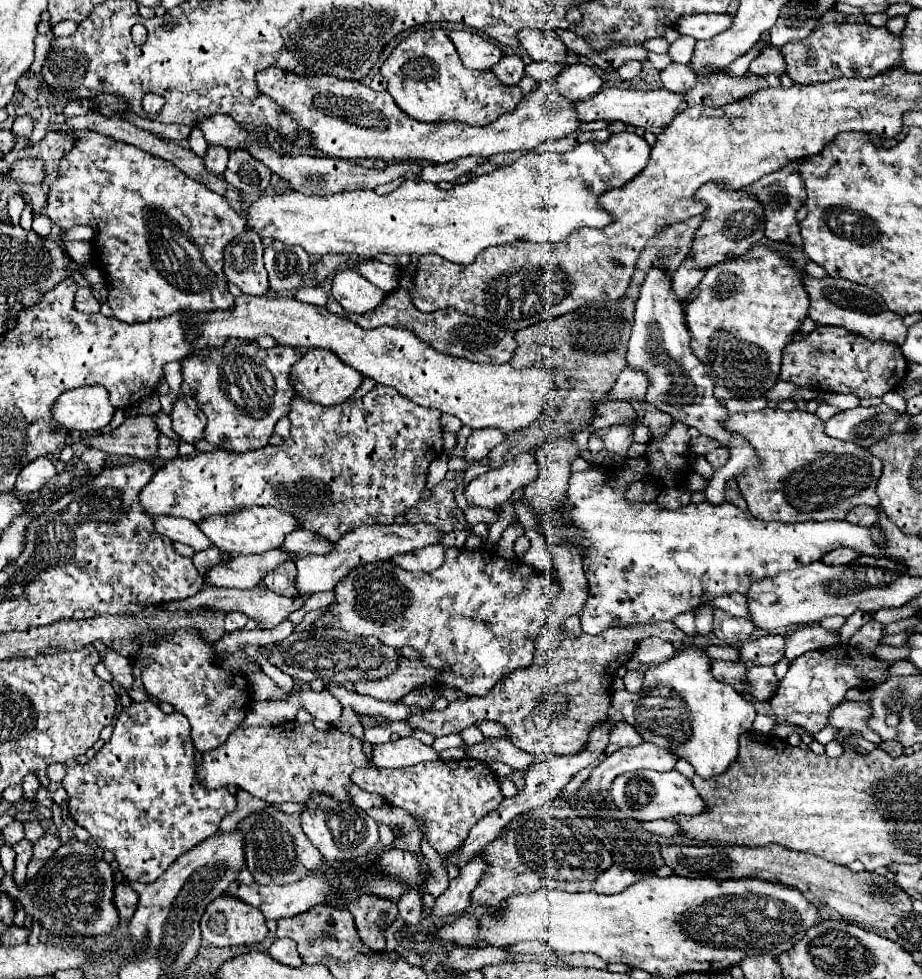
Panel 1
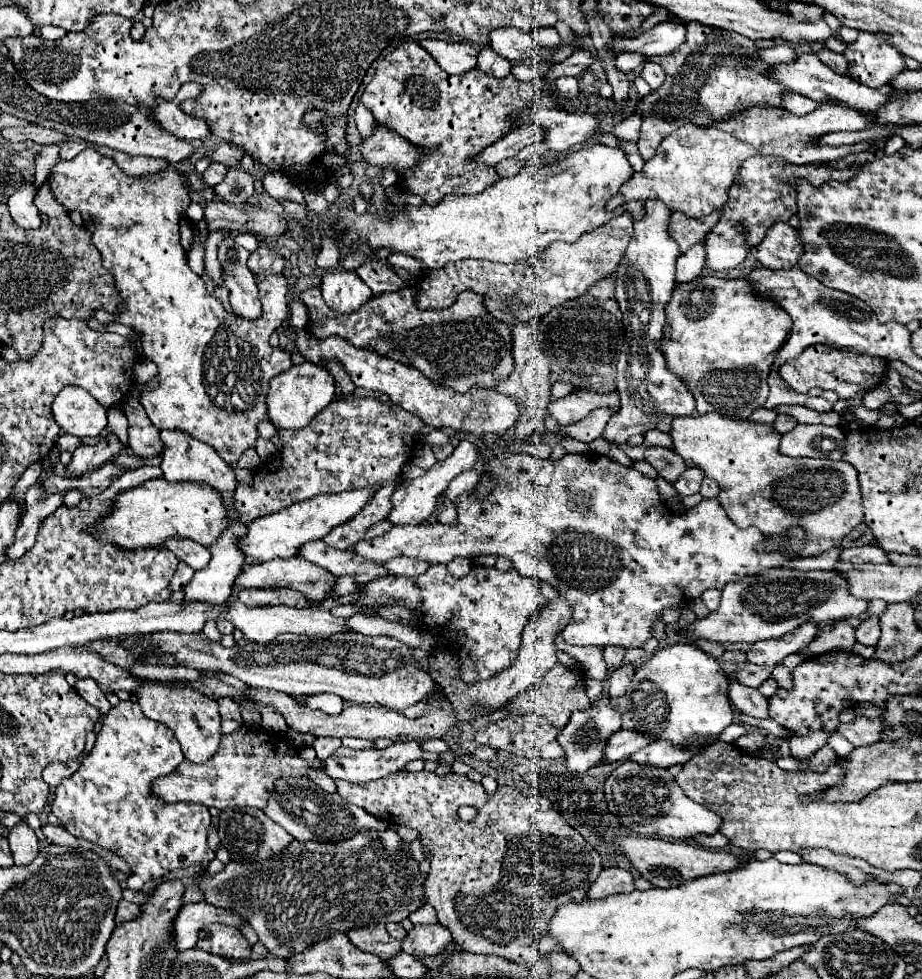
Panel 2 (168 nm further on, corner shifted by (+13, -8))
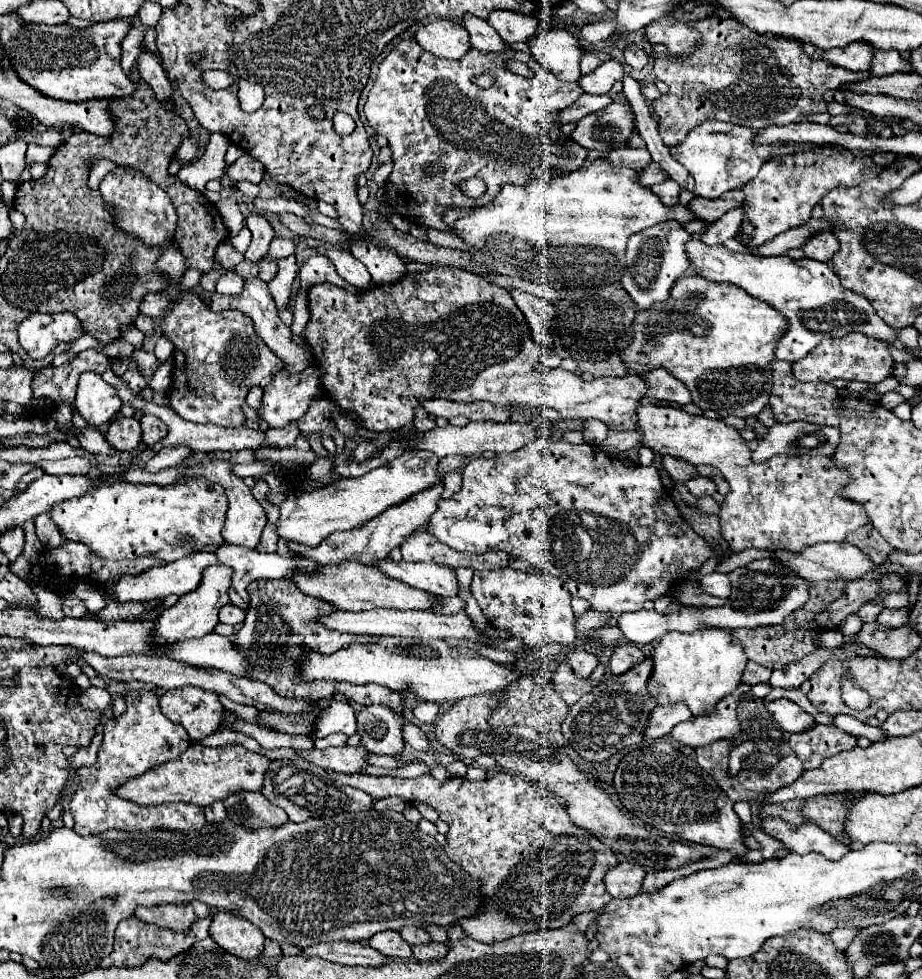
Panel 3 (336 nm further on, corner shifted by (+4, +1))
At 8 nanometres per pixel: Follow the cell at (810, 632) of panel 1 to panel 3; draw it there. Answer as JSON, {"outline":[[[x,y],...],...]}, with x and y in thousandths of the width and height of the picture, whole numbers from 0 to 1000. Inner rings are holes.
{"outline":[[[941,615],[931,623],[931,629],[935,631],[935,635],[948,635],[950,629],[959,623],[957,615]]]}

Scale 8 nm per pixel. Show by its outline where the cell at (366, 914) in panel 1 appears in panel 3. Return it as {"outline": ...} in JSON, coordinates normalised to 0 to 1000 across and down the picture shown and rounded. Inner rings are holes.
{"outline":[[[410,952],[399,960],[399,966],[421,979],[447,979],[447,968],[434,958],[432,952]]]}

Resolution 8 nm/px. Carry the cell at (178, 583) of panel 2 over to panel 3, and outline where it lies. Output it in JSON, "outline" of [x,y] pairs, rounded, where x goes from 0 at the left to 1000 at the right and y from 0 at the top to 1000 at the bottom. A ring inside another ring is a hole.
{"outline":[[[215,564],[215,566],[208,566],[200,572],[191,572],[191,576],[176,576],[176,578],[167,578],[167,580],[161,580],[158,584],[150,584],[150,586],[132,586],[128,590],[128,594],[124,597],[115,597],[111,603],[117,607],[117,611],[124,611],[126,615],[130,617],[137,617],[137,615],[161,615],[161,613],[171,613],[171,611],[180,611],[184,607],[191,607],[191,609],[200,609],[204,605],[210,605],[217,594],[219,594],[219,584],[226,580],[226,578],[232,578],[236,576],[234,568],[228,566],[228,564]]]}

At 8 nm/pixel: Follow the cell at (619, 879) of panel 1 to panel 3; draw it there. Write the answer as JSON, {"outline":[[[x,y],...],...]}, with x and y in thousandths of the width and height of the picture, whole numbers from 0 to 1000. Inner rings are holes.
{"outline":[[[672,880],[668,887],[662,887],[655,903],[666,917],[685,917],[694,911],[698,895],[701,891],[694,883]]]}

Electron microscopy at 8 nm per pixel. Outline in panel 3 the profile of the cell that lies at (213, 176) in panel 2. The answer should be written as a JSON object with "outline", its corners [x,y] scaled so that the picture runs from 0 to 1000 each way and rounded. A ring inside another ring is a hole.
{"outline":[[[260,159],[252,170],[247,170],[247,180],[252,186],[273,186],[273,188],[282,188],[284,180],[286,180],[286,170],[275,161],[275,159]]]}

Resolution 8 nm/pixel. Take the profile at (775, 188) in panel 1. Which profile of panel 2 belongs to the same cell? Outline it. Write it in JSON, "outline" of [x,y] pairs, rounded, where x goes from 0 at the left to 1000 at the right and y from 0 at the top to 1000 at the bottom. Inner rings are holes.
{"outline":[[[841,228],[828,242],[828,246],[817,254],[819,265],[834,275],[858,275],[864,271],[869,260],[869,244],[864,236],[854,228]]]}

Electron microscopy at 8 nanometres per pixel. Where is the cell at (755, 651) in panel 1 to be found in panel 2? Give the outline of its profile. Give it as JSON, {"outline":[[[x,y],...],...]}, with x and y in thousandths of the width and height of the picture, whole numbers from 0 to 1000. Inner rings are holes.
{"outline":[[[871,638],[871,642],[862,642],[843,653],[821,655],[808,667],[810,671],[808,675],[825,681],[838,681],[847,677],[854,669],[867,667],[867,663],[871,663],[871,659],[875,659],[875,655],[884,651],[884,647],[886,647],[886,638]]]}

